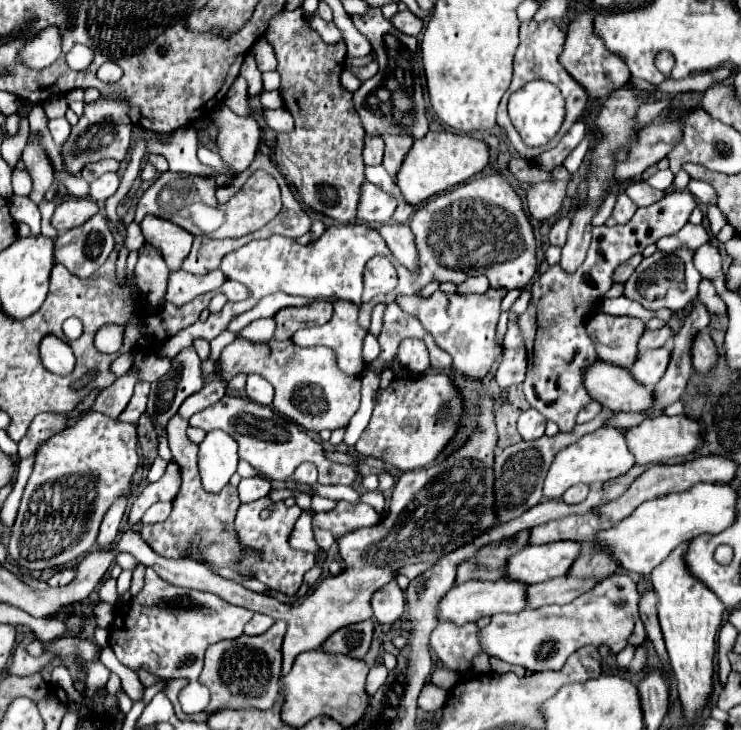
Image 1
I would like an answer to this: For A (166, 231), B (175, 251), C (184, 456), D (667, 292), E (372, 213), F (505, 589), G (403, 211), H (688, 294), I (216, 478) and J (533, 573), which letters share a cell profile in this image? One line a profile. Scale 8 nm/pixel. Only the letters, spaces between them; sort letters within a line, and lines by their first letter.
A B
C
D H
E
F
G
I
J

